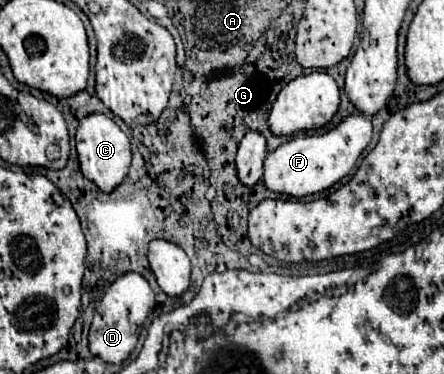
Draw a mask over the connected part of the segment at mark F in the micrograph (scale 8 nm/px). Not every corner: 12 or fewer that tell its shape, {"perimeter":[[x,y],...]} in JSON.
{"perimeter":[[349,115],[323,135],[293,137],[267,155],[263,183],[293,197],[351,173],[373,137]]}

